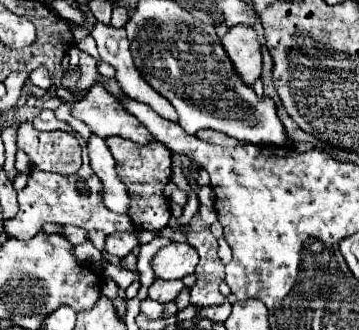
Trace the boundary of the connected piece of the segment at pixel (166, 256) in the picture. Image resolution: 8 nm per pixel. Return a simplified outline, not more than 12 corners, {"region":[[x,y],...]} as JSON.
{"region":[[170,243],[152,257],[154,279],[184,279],[198,251]]}

